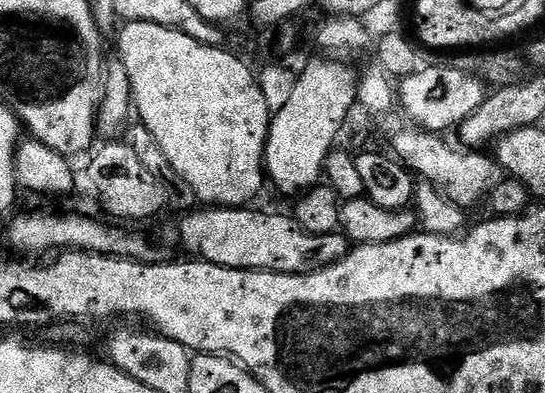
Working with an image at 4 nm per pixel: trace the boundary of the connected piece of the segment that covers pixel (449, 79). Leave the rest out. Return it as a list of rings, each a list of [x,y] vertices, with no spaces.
[[[453,64],[430,66],[427,70],[426,67],[419,68],[400,82],[400,110],[411,118],[407,119],[415,127],[431,132],[446,132],[449,126],[461,127],[487,97],[488,90],[481,78],[457,70]]]

